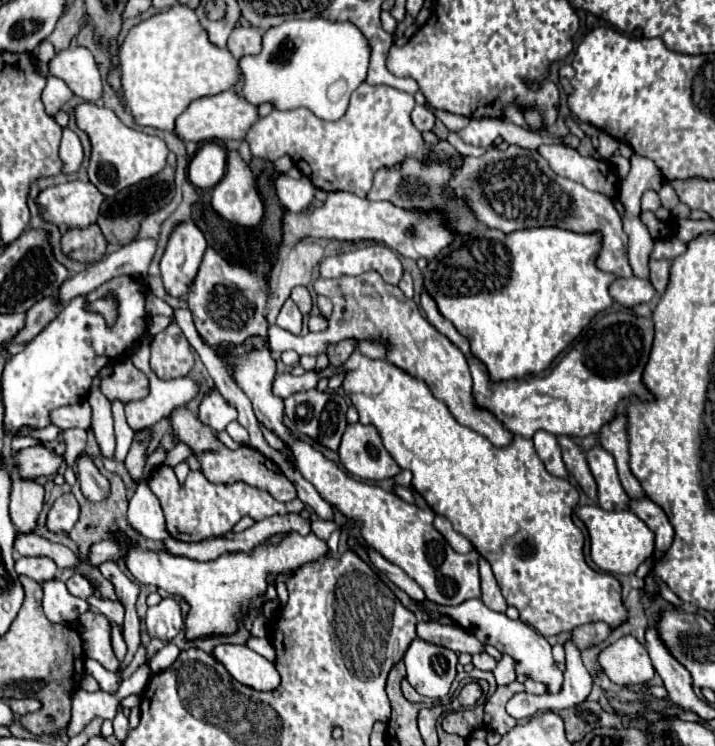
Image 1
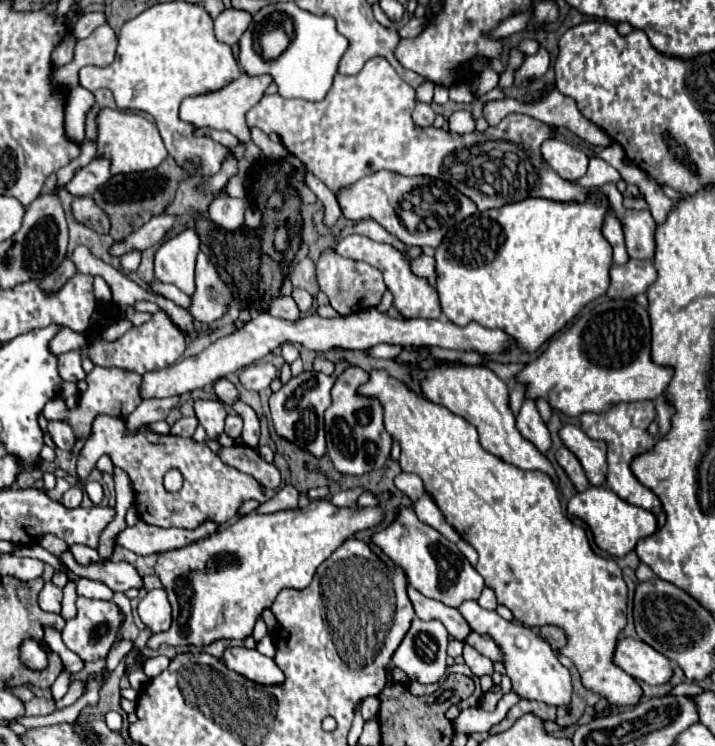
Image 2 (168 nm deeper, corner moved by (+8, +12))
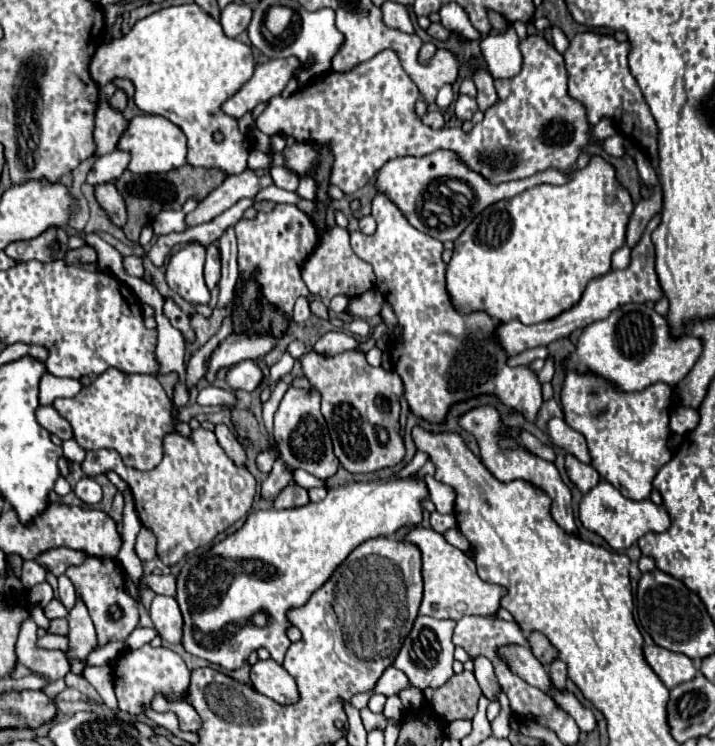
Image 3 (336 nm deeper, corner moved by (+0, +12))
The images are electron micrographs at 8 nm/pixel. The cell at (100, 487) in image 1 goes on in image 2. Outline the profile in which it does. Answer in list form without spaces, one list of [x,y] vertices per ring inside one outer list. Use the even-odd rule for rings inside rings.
[[[51,420],[49,422],[49,434],[51,434],[53,442],[57,444],[57,448],[61,448],[61,450],[71,450],[75,444],[75,434],[65,422]]]

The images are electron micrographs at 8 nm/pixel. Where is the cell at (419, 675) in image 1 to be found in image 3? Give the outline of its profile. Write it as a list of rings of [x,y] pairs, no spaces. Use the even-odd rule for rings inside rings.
[[[417,616],[413,630],[405,638],[405,644],[403,644],[397,660],[393,662],[393,666],[403,670],[407,674],[409,682],[419,690],[425,690],[429,686],[431,688],[443,686],[453,676],[453,650],[455,650],[455,644],[451,642],[453,628],[455,628],[455,620]]]

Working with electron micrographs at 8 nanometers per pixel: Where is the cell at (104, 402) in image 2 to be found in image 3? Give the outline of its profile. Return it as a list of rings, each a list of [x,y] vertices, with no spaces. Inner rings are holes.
[[[117,368],[105,370],[101,376],[97,376],[89,386],[83,386],[83,390],[75,398],[57,398],[53,402],[53,408],[73,426],[75,440],[85,450],[101,450],[101,448],[113,448],[121,454],[123,462],[137,470],[153,470],[161,458],[163,448],[161,440],[165,434],[173,432],[172,400],[165,394],[163,386],[159,384],[157,376],[144,374],[125,374]]]

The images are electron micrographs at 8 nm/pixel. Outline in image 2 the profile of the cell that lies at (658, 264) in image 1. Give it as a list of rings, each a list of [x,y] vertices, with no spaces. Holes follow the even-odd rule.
[[[605,184],[603,192],[611,200],[611,206],[615,210],[615,216],[623,228],[623,238],[627,246],[627,254],[631,258],[653,258],[655,254],[655,220],[651,218],[649,210],[631,210],[625,208],[621,202],[621,192],[615,184]]]

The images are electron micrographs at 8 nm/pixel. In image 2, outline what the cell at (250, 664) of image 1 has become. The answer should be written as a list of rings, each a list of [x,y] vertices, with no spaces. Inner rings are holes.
[[[243,646],[229,648],[225,652],[225,664],[229,670],[245,676],[247,680],[255,684],[277,686],[277,684],[283,684],[285,680],[285,674],[279,670],[279,666],[271,658]]]

